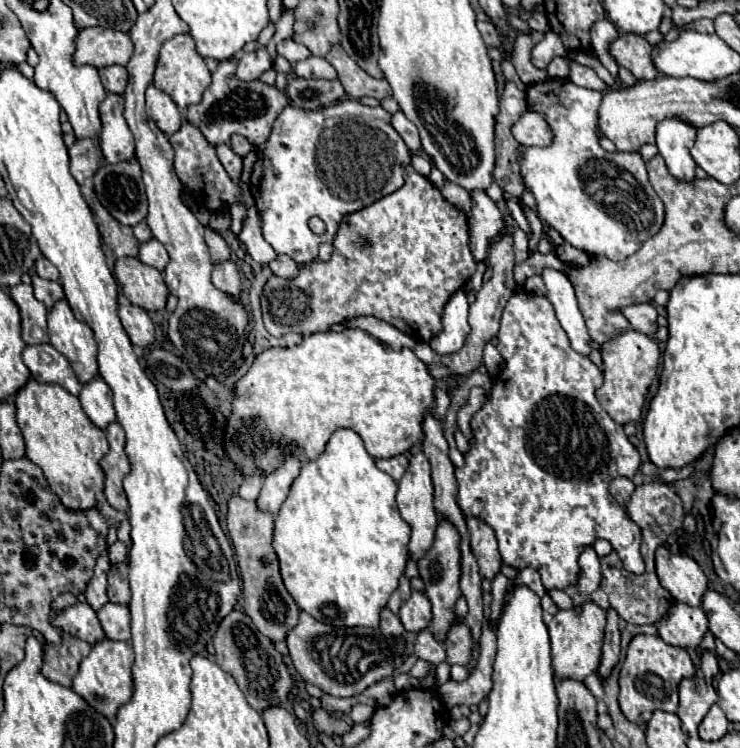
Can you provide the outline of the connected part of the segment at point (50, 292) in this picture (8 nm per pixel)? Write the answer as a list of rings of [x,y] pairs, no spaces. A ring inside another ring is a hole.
[[[35,272],[31,274],[33,278],[33,288],[35,288],[35,298],[39,302],[43,302],[49,310],[55,306],[55,302],[63,300],[65,294],[63,294],[63,286],[59,282],[51,282],[51,280],[43,280],[39,278]]]

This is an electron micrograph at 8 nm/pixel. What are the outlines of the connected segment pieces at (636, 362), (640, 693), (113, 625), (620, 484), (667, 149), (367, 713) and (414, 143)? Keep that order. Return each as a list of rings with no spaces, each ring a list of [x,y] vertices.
[[[627,330],[627,332],[601,344],[605,382],[595,394],[597,394],[597,400],[603,406],[603,410],[617,424],[627,424],[627,422],[639,420],[641,408],[645,402],[645,394],[657,374],[659,356],[661,356],[661,352],[659,352],[657,342],[637,330]]]
[[[647,634],[635,636],[627,648],[627,658],[619,674],[619,686],[621,686],[619,706],[623,710],[623,716],[633,724],[643,724],[651,720],[655,710],[677,712],[679,708],[677,686],[683,678],[693,674],[695,666],[685,648],[671,646],[663,642],[659,636],[647,636]]]
[[[105,604],[99,612],[99,622],[109,640],[129,640],[129,610],[125,604]]]
[[[615,478],[609,486],[609,492],[615,496],[619,506],[623,506],[623,510],[627,508],[627,502],[629,502],[629,496],[633,494],[633,490],[635,490],[635,486],[629,478]]]
[[[679,116],[667,118],[657,126],[657,148],[665,158],[669,172],[679,180],[695,178],[695,162],[689,154],[689,148],[695,140],[695,126],[681,120]]]
[[[353,704],[351,712],[349,712],[349,718],[355,720],[355,722],[363,722],[363,720],[371,718],[373,710],[375,710],[375,708],[373,708],[373,706],[367,706],[367,704]]]
[[[401,110],[393,114],[391,126],[401,134],[401,138],[403,138],[403,140],[405,140],[405,144],[407,144],[407,148],[409,148],[413,154],[415,154],[415,152],[419,152],[419,148],[421,148],[421,140],[419,140],[417,126],[415,126],[413,122],[409,122]]]

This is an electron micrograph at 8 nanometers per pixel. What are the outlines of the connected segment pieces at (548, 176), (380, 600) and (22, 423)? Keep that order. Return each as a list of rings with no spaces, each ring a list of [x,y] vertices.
[[[549,78],[541,84],[531,84],[527,88],[529,110],[539,110],[547,116],[547,122],[553,124],[555,140],[549,148],[523,148],[521,176],[527,188],[531,188],[537,200],[537,214],[555,228],[565,242],[591,254],[605,256],[609,260],[623,260],[639,250],[639,246],[657,234],[663,226],[663,202],[655,194],[645,160],[639,152],[607,152],[601,148],[597,138],[597,108],[601,102],[601,92],[581,88],[571,80]]]
[[[347,428],[333,432],[325,452],[305,462],[299,476],[291,484],[289,496],[275,518],[273,548],[279,558],[279,570],[287,592],[297,606],[315,620],[331,626],[379,626],[381,610],[389,596],[397,590],[399,578],[405,572],[407,544],[411,536],[409,524],[397,508],[395,480],[375,466],[361,438]]]
[[[29,380],[15,396],[15,406],[17,406],[17,424],[21,428],[23,440],[25,440],[25,454],[27,458],[37,464],[51,490],[59,496],[61,504],[67,510],[91,510],[97,508],[97,492],[103,492],[103,482],[105,482],[105,472],[101,468],[101,458],[109,452],[109,444],[105,438],[105,432],[101,432],[97,426],[91,424],[91,420],[85,416],[79,398],[63,390],[59,384],[41,384],[37,380]]]

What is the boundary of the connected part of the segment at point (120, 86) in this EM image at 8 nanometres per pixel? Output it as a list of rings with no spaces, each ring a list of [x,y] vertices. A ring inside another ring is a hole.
[[[125,66],[99,68],[99,76],[101,76],[101,82],[103,82],[103,88],[107,88],[109,92],[115,92],[115,94],[123,94],[123,90],[127,86]]]

